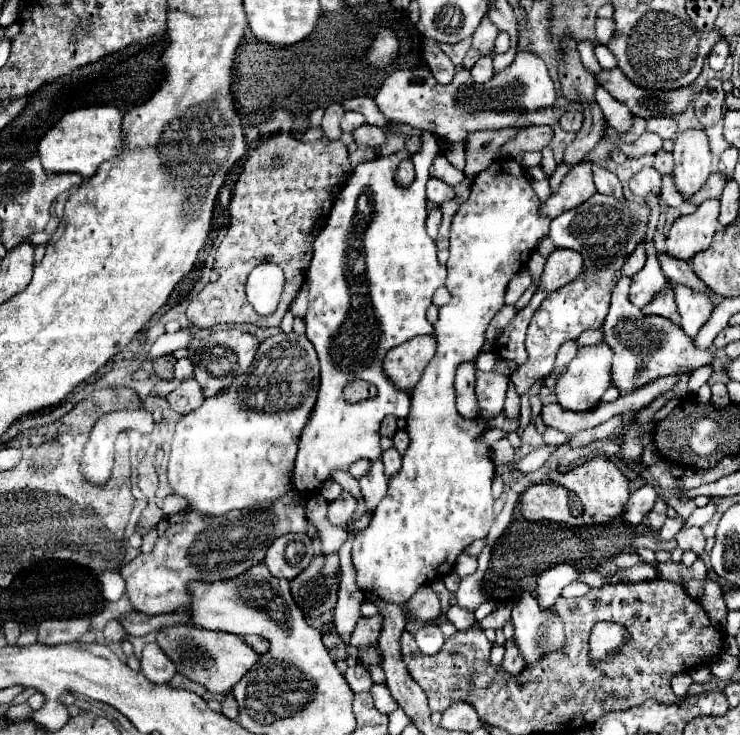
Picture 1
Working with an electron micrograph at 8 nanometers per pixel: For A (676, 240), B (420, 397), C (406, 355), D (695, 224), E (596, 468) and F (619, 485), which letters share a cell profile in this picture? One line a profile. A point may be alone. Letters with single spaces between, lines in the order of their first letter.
A D
B
C
E F

